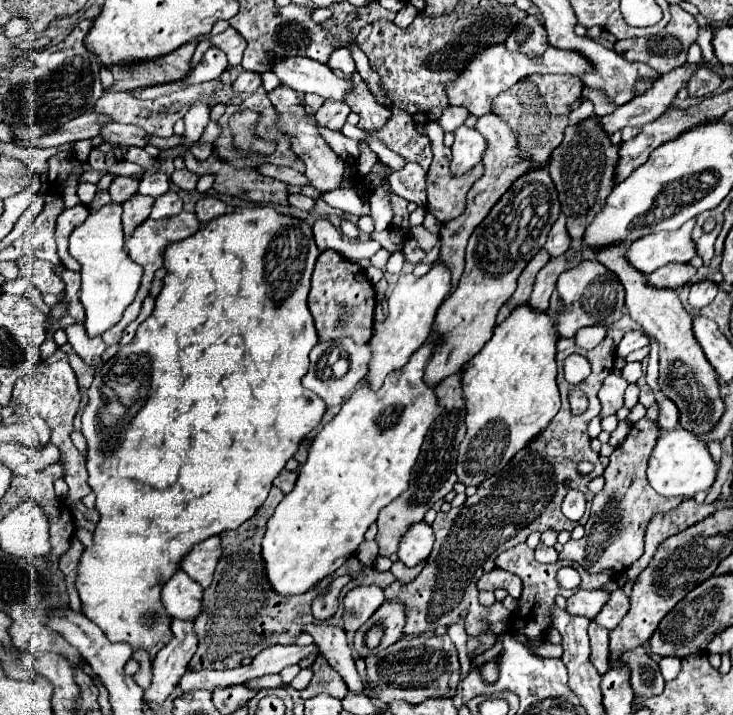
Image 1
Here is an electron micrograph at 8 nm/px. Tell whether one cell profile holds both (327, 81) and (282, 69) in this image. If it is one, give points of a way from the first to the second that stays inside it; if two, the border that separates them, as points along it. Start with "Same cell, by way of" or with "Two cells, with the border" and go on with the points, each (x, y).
Same cell, by way of (311, 83)

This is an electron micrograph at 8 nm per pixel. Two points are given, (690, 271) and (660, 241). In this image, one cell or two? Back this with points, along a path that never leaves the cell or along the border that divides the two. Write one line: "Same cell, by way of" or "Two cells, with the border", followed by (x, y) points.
Two cells, with the border (648, 275), (652, 274), (653, 272), (656, 272), (659, 268), (665, 267), (665, 264), (668, 263), (689, 262)

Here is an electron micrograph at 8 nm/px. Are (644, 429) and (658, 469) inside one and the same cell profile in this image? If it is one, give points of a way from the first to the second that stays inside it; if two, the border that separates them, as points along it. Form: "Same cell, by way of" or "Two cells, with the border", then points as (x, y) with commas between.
Two cells, with the border (661, 433), (660, 440), (655, 448), (653, 448), (653, 453), (649, 458), (647, 478), (651, 486), (661, 496), (683, 497), (684, 499)

